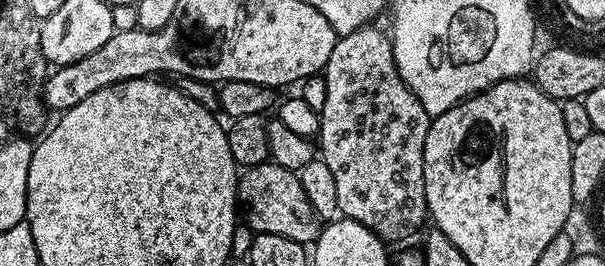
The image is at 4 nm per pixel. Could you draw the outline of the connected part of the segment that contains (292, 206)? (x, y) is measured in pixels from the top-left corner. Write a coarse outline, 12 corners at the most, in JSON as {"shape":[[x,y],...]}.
{"shape":[[270,160],[240,173],[255,234],[314,244],[324,223],[298,173]]}

